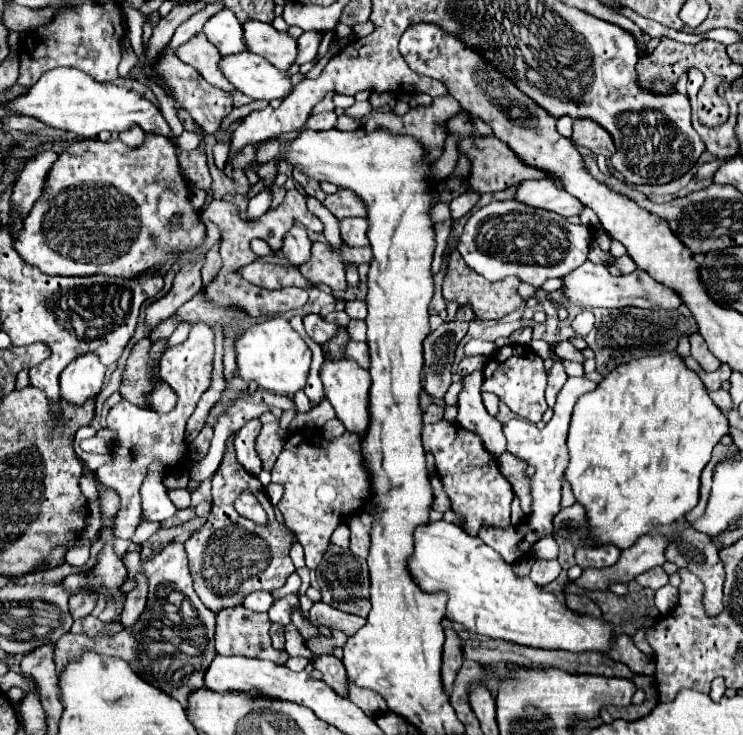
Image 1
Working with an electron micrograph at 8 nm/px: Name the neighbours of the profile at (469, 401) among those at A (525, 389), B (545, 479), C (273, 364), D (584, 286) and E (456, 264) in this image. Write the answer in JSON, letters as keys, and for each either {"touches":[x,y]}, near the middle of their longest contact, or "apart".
{"A":{"touches":[482,383]},"B":{"touches":[504,437]},"C":"apart","D":"apart","E":"apart"}

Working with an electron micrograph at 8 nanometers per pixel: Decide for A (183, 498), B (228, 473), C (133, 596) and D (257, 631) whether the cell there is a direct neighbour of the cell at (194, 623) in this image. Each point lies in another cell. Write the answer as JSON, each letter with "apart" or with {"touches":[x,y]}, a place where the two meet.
{"A":"apart","B":{"touches":[192,582]},"C":{"touches":[146,598]},"D":{"touches":[214,634]}}

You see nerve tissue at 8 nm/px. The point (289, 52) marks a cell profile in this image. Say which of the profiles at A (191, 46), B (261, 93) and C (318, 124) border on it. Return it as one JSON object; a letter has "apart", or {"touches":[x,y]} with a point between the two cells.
{"A":"apart","B":{"touches":[267,60]},"C":"apart"}

